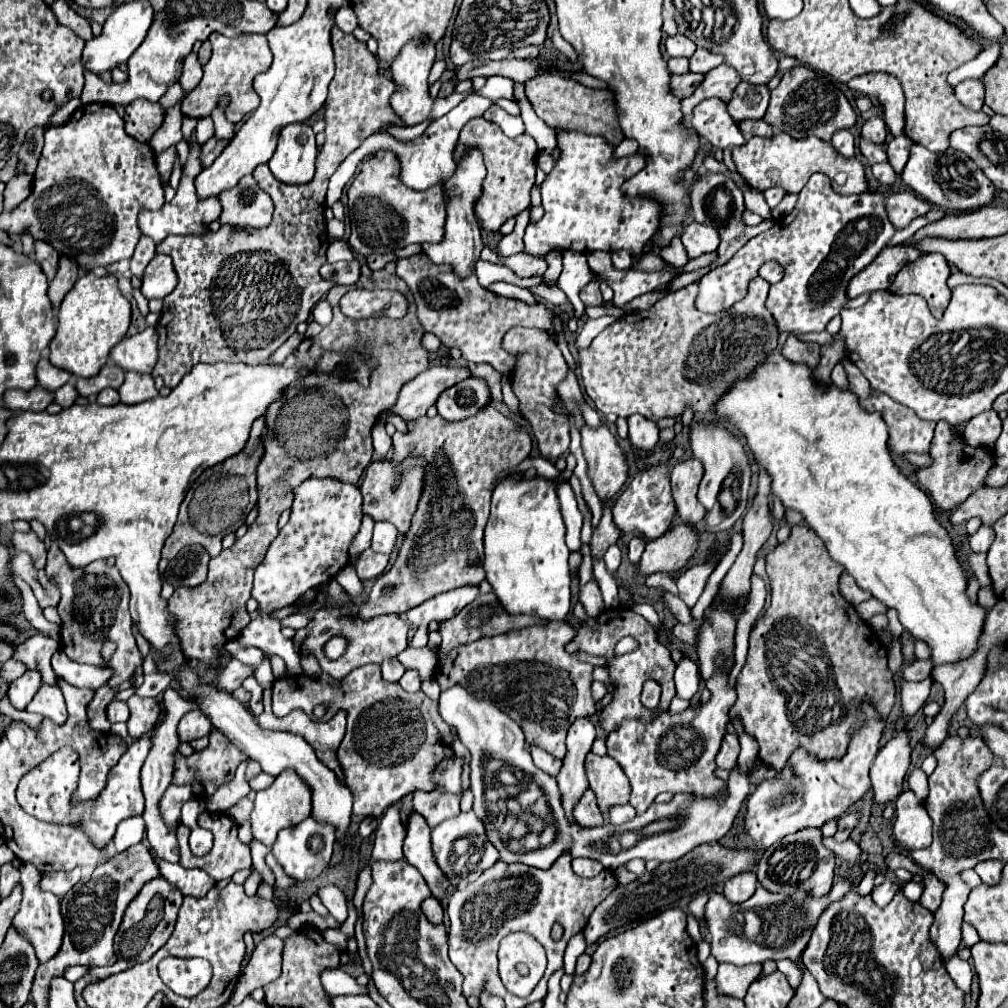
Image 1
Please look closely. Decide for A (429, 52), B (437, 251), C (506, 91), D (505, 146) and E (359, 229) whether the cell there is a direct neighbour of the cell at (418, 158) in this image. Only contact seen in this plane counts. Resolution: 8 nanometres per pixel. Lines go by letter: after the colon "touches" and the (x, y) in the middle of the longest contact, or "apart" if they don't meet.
A: touches (454, 107)
B: touches (452, 173)
C: touches (484, 97)
D: touches (460, 131)
E: touches (400, 170)

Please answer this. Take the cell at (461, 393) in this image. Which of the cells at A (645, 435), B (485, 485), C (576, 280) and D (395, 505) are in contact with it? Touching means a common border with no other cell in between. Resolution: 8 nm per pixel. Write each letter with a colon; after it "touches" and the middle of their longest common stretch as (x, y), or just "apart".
A: apart
B: touches (462, 419)
C: apart
D: apart

